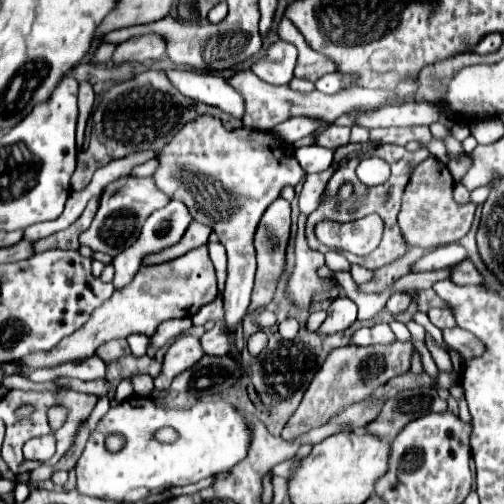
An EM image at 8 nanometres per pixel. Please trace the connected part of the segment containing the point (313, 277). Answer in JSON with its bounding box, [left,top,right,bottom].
[286,213,326,310]

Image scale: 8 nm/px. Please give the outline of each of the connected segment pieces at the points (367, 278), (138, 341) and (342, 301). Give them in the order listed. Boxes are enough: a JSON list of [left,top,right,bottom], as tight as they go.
[[350,268,374,284],[126,334,148,357],[320,296,356,334]]

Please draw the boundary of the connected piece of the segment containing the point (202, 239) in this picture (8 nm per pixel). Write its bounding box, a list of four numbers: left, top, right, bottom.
[142,222,212,264]

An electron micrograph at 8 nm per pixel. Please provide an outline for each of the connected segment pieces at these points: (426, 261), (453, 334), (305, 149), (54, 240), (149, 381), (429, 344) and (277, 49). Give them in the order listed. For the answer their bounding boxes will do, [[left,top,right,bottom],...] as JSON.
[[414,244,468,272],[444,326,484,358],[294,144,334,174],[36,200,98,252],[131,374,154,397],[426,334,452,372],[252,42,298,86]]

